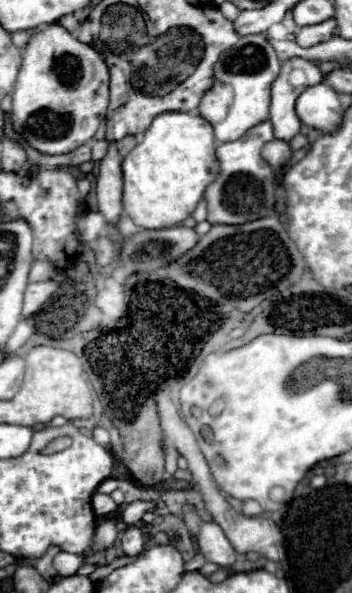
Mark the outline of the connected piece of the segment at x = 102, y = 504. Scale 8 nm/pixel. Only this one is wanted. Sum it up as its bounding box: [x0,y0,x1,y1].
[93,494,119,518]

